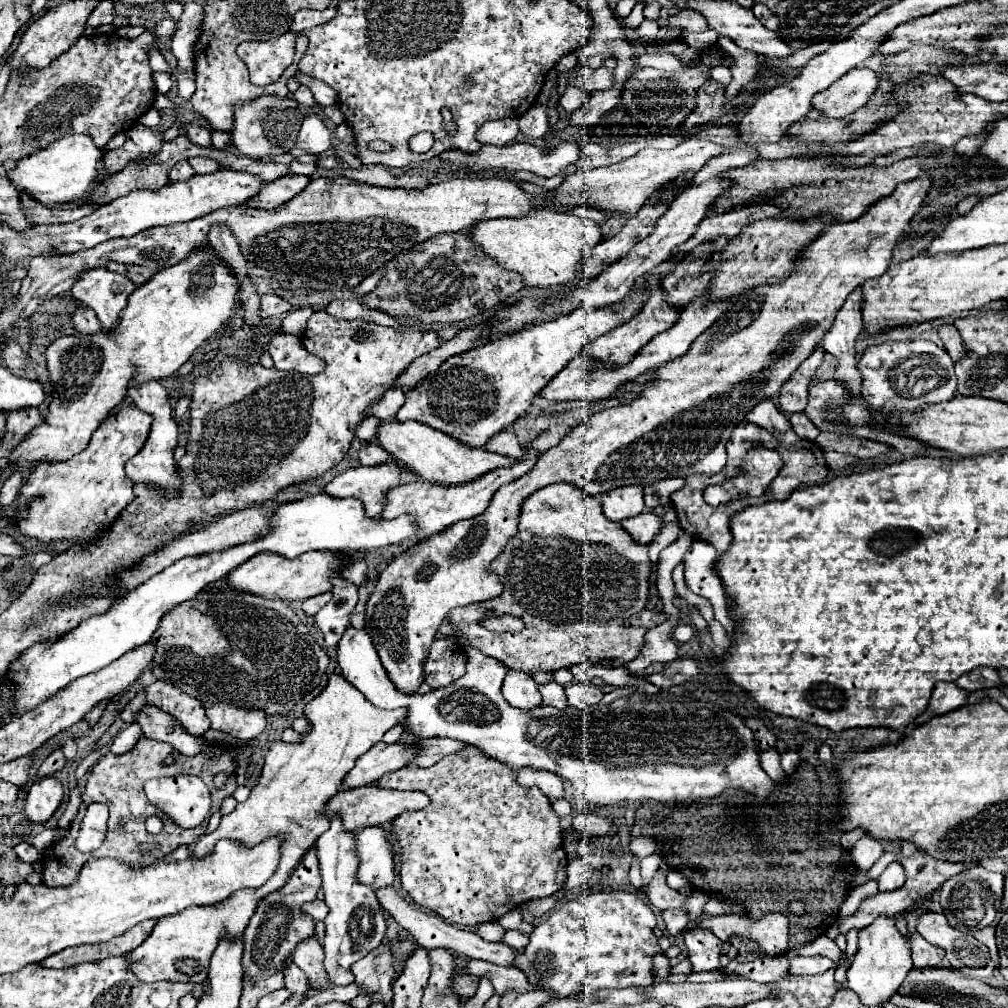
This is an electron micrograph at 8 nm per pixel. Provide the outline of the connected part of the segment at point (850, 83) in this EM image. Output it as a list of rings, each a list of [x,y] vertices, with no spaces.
[[[854,68],[840,80],[818,92],[812,100],[812,108],[820,110],[828,118],[844,118],[850,112],[862,108],[878,86],[878,76],[868,68]]]

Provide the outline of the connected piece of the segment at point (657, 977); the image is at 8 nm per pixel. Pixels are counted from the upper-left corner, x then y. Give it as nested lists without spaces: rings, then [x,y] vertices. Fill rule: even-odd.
[[[654,956],[654,982],[668,982],[672,980],[670,964],[666,956]]]

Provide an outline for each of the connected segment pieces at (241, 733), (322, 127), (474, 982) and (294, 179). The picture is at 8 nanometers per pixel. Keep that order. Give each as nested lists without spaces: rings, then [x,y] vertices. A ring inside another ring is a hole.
[[[232,704],[204,706],[210,728],[226,732],[228,736],[248,742],[258,738],[266,728],[266,714],[262,710],[244,710]]]
[[[310,114],[304,118],[302,128],[296,136],[294,148],[290,148],[290,154],[294,158],[302,154],[324,154],[330,148],[332,142],[332,130],[322,122],[318,114]]]
[[[456,976],[454,978],[454,992],[460,996],[460,998],[472,998],[478,990],[478,976]]]
[[[282,176],[274,182],[266,182],[262,184],[262,192],[258,192],[258,196],[254,196],[254,200],[250,200],[250,208],[264,208],[264,210],[272,210],[284,202],[288,202],[290,198],[294,198],[296,194],[300,194],[308,184],[306,176]]]

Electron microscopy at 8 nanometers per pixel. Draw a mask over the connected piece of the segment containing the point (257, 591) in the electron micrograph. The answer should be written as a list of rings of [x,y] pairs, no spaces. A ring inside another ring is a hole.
[[[310,552],[294,560],[274,554],[256,554],[230,572],[226,582],[238,592],[250,592],[254,596],[264,596],[266,600],[306,600],[330,590],[330,578],[338,574],[342,564],[344,560],[336,552]]]

